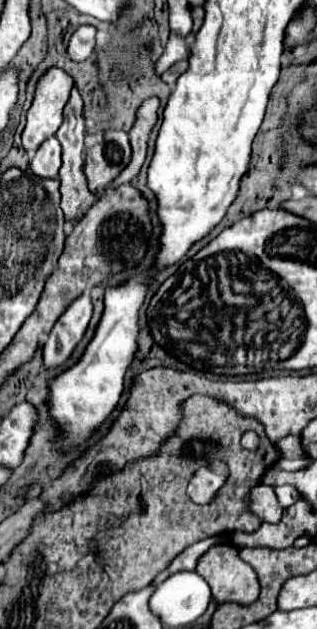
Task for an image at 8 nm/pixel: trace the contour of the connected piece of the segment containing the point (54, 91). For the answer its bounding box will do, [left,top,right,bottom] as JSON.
[22,68,74,154]

